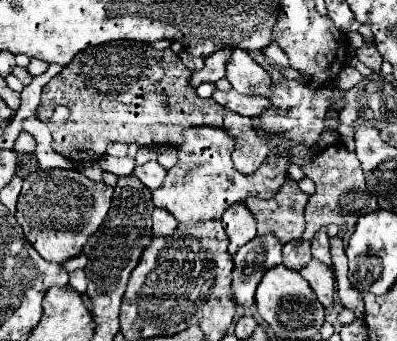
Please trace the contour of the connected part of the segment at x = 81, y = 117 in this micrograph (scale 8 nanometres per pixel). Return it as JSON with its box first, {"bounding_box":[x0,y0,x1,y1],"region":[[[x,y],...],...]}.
{"bounding_box":[36,41,286,173],"region":[[[114,41],[98,47],[90,47],[86,51],[80,51],[56,77],[50,79],[50,83],[42,89],[42,103],[38,105],[36,117],[40,121],[50,121],[56,105],[66,105],[70,109],[70,117],[66,119],[64,127],[52,129],[52,149],[60,155],[64,155],[70,161],[92,161],[94,157],[102,157],[106,151],[106,143],[110,141],[122,141],[126,145],[136,143],[138,147],[162,147],[172,145],[176,149],[182,147],[182,133],[190,127],[202,127],[202,125],[214,125],[224,127],[228,135],[234,137],[234,165],[242,173],[254,173],[262,161],[268,157],[268,153],[276,145],[284,145],[286,137],[282,133],[262,137],[262,133],[252,125],[250,117],[238,115],[212,99],[202,99],[196,95],[196,91],[190,85],[190,69],[180,61],[172,49],[158,51],[148,43],[130,43],[130,41]]]}

